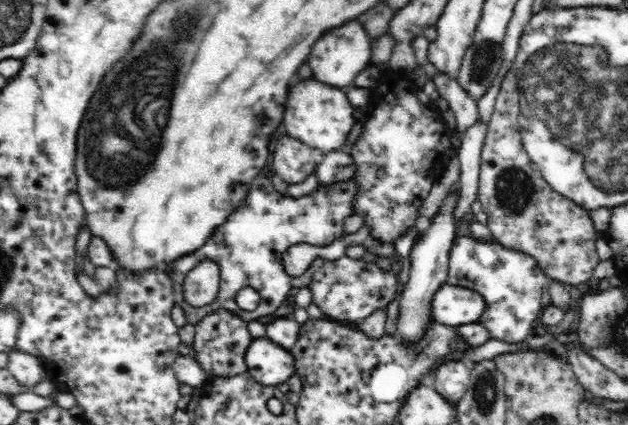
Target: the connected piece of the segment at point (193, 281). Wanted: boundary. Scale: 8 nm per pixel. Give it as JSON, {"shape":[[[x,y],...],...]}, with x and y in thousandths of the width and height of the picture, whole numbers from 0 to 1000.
{"shape":[[[338,612],[312,621],[295,654],[291,696],[304,718],[323,722],[342,706],[350,682],[349,626]]]}

